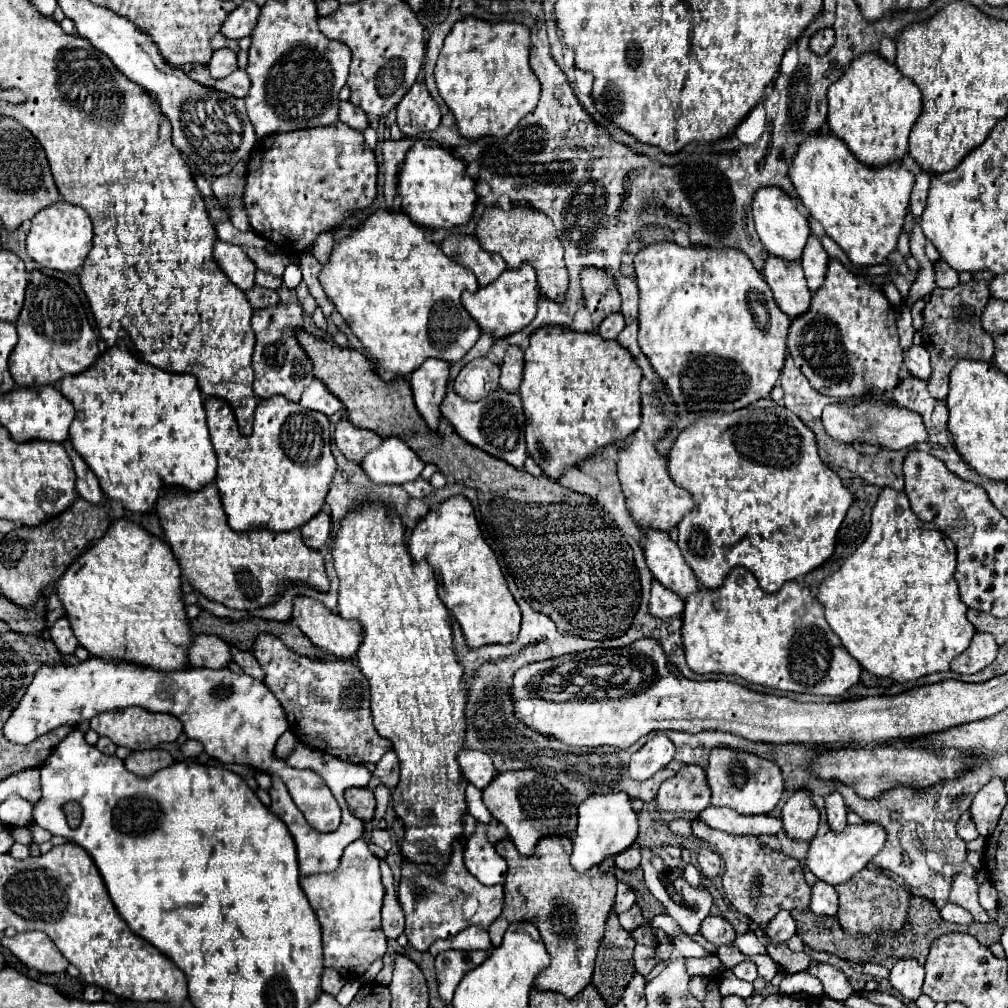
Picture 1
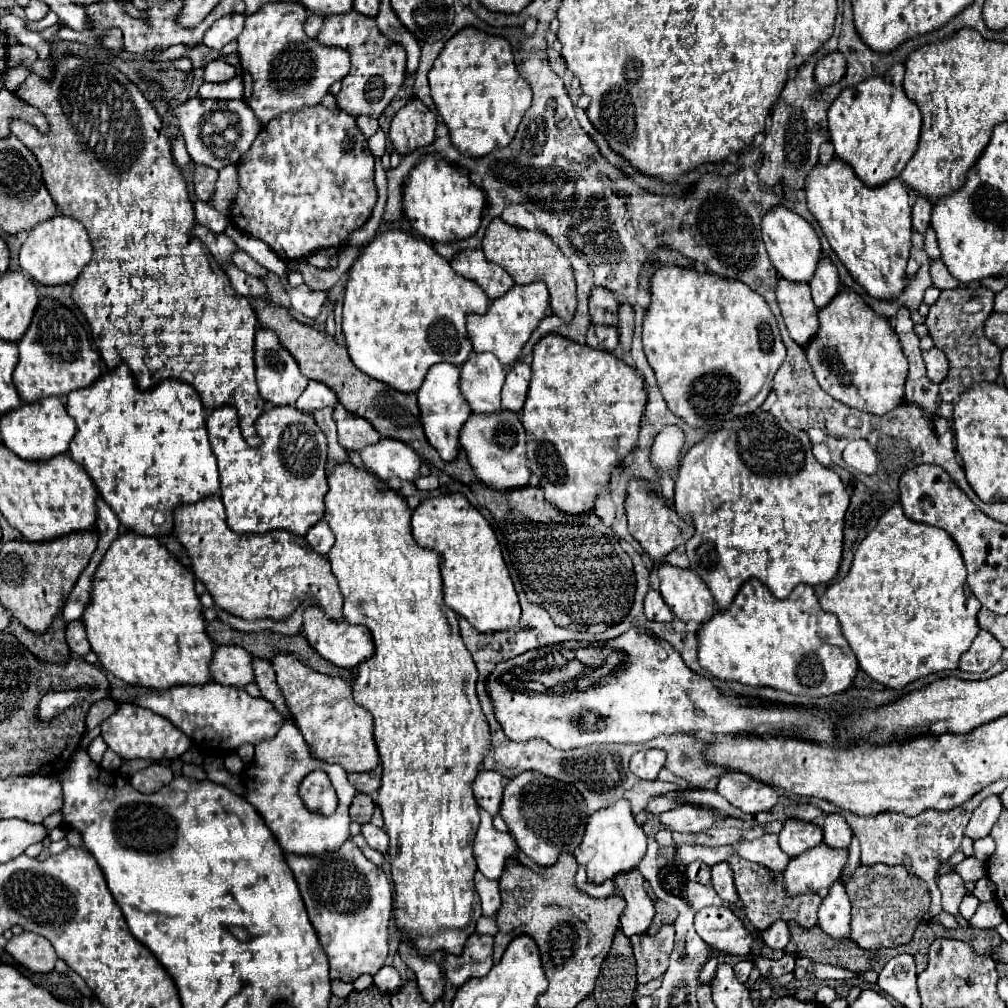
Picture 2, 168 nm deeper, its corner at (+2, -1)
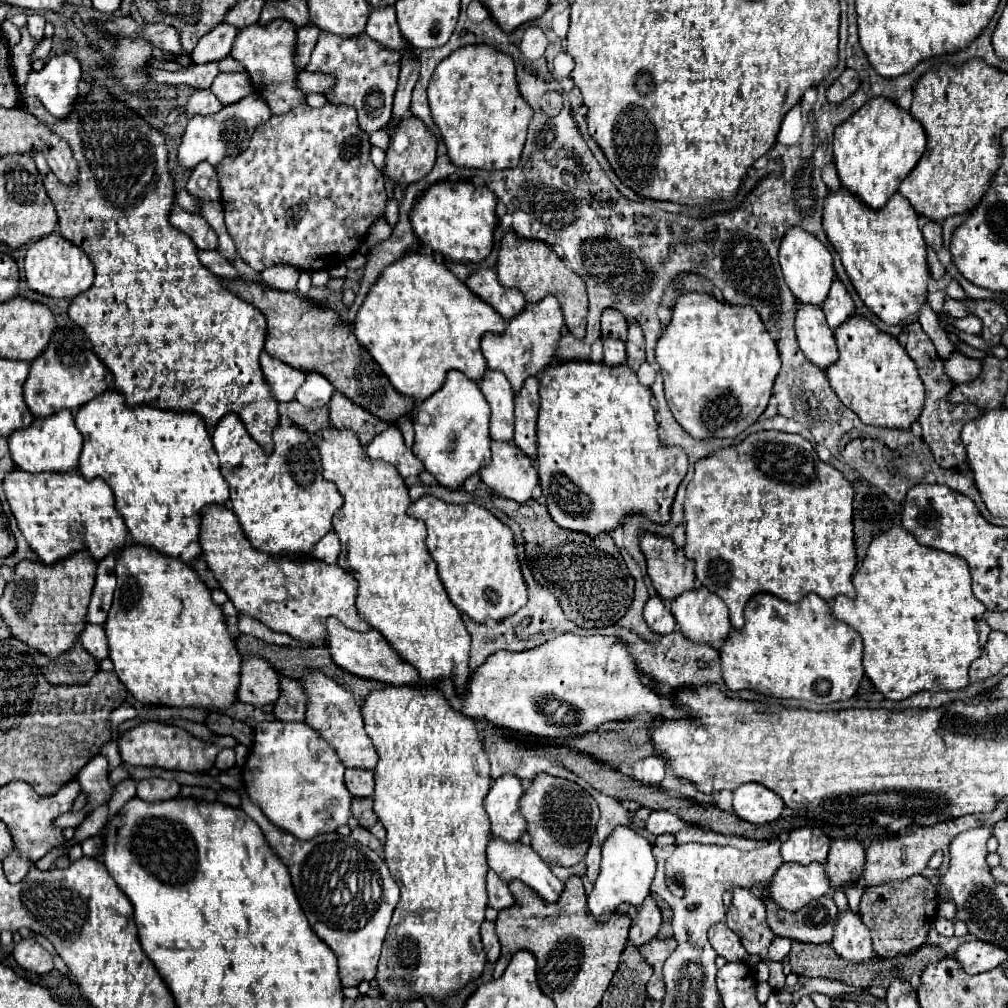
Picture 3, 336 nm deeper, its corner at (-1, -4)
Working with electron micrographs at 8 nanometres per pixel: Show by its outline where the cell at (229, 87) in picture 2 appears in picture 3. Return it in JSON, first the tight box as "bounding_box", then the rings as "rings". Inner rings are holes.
{"bounding_box":[183,90,221,118],"rings":[[[197,90],[191,94],[191,98],[187,100],[183,112],[187,118],[193,118],[193,116],[211,116],[211,114],[217,114],[221,110],[221,102],[217,100],[217,96],[213,96],[211,90]]]}

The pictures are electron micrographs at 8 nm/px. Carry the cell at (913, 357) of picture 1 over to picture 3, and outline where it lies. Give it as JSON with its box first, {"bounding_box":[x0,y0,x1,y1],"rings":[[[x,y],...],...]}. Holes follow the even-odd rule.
{"bounding_box":[945,352,983,384],"rings":[[[957,352],[949,360],[945,360],[945,372],[955,384],[975,380],[981,374],[981,368],[983,368],[981,360],[973,360],[973,358],[957,354]]]}

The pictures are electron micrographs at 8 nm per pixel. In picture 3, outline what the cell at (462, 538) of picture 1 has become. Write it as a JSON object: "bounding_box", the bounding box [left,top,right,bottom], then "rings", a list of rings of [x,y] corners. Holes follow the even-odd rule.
{"bounding_box":[407,494,527,622],"rings":[[[425,494],[409,506],[407,514],[425,522],[429,554],[437,562],[439,578],[459,612],[475,622],[499,622],[525,606],[527,584],[521,574],[513,532],[489,510],[475,502],[447,504]]]}

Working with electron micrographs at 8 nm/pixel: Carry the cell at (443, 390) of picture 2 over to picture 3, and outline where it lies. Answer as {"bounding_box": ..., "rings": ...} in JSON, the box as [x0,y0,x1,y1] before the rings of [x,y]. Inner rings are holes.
{"bounding_box":[413,370,491,490],"rings":[[[451,370],[447,374],[445,386],[441,390],[437,390],[433,396],[429,396],[429,400],[425,400],[421,404],[421,410],[431,416],[433,424],[431,426],[419,426],[419,422],[413,422],[413,426],[415,426],[413,454],[423,460],[425,468],[437,478],[437,482],[441,486],[445,486],[447,490],[459,490],[471,474],[479,472],[481,468],[485,468],[485,464],[489,464],[489,458],[491,458],[491,450],[489,450],[489,446],[491,446],[489,404],[485,404],[485,398],[481,396],[481,390],[477,388],[477,382],[465,378],[457,370]]]}

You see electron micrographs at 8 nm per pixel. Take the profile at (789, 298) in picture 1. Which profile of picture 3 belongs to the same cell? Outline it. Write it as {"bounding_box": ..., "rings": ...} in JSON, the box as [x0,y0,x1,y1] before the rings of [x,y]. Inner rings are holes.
{"bounding_box":[795,304,837,370],"rings":[[[797,304],[797,318],[795,318],[795,332],[799,346],[807,360],[821,370],[827,370],[829,364],[837,362],[837,344],[835,334],[825,324],[825,314],[819,306],[811,304]]]}

